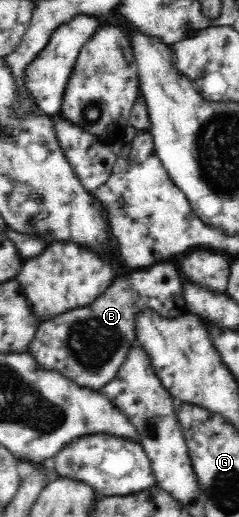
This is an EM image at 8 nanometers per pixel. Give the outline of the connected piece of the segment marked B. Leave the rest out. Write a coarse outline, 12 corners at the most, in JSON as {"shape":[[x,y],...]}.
{"shape":[[171,263],[118,277],[39,323],[39,368],[101,391],[137,346],[135,313],[191,313]]}

